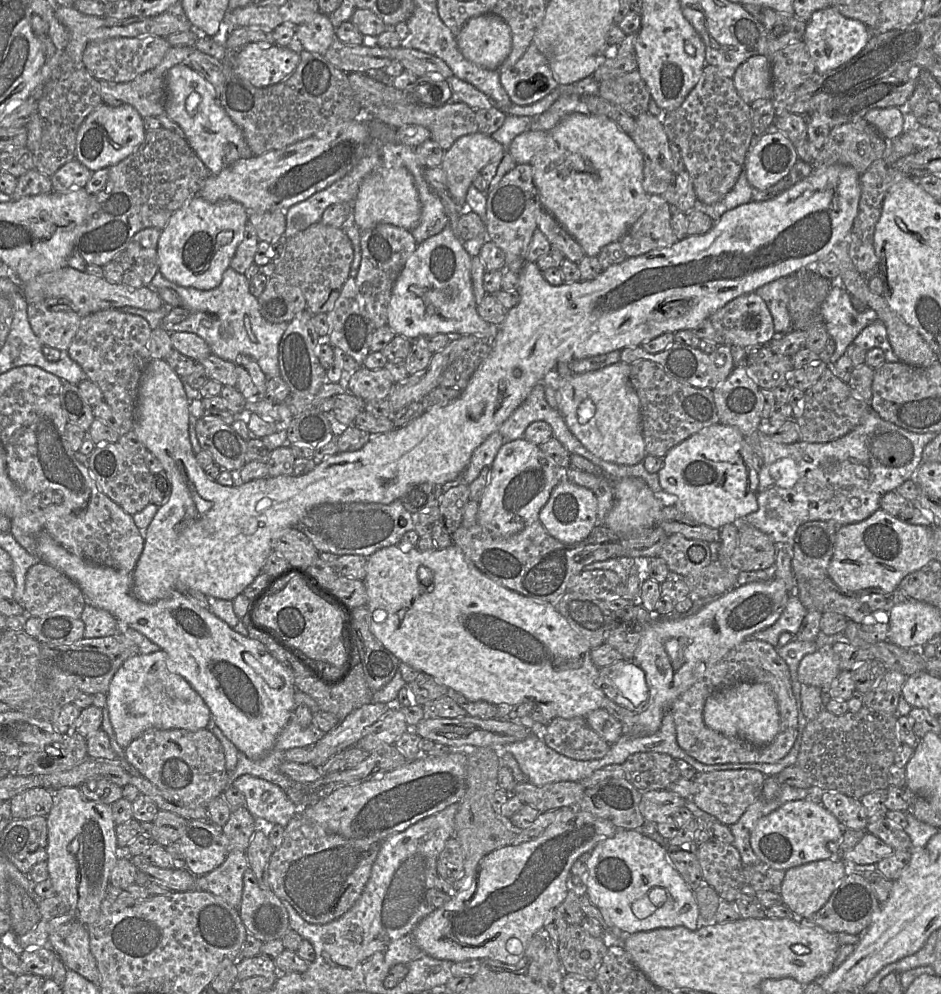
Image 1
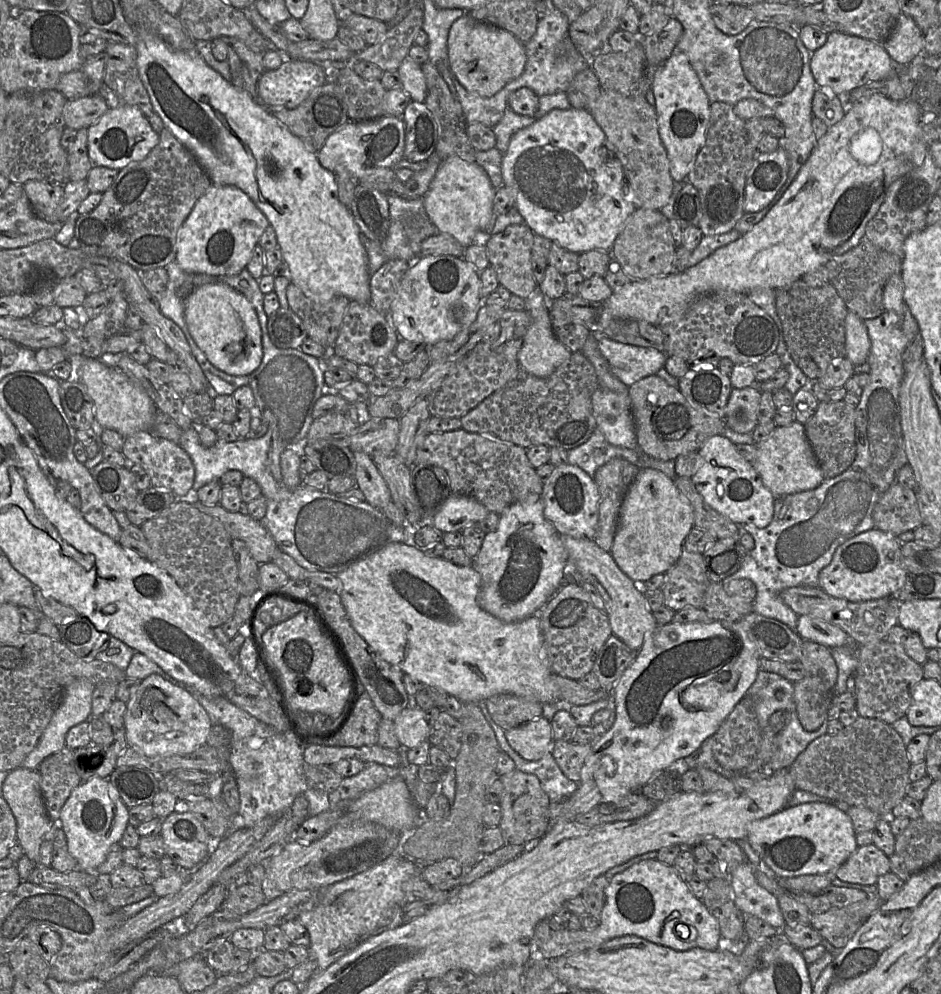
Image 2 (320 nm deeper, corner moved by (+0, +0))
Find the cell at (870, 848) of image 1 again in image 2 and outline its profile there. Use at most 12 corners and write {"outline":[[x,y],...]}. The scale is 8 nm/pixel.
{"outline":[[874,844],[857,848],[833,876],[874,885],[890,871],[889,857]]}

